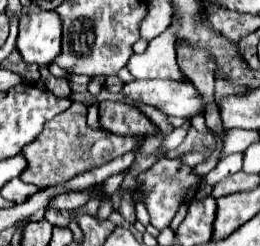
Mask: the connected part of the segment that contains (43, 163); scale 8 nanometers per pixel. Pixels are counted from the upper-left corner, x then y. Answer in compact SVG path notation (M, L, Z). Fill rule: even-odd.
M74 101L64 113L60 113L58 117L50 119L44 125L44 131L38 135L36 141L22 149L22 153L28 159L28 169L20 175L20 179L26 183L34 183L38 187L58 185L76 177L78 173L90 171L92 167L100 167L110 159L116 159L136 147L138 147L136 137L124 137L90 129L86 125L86 105Z

